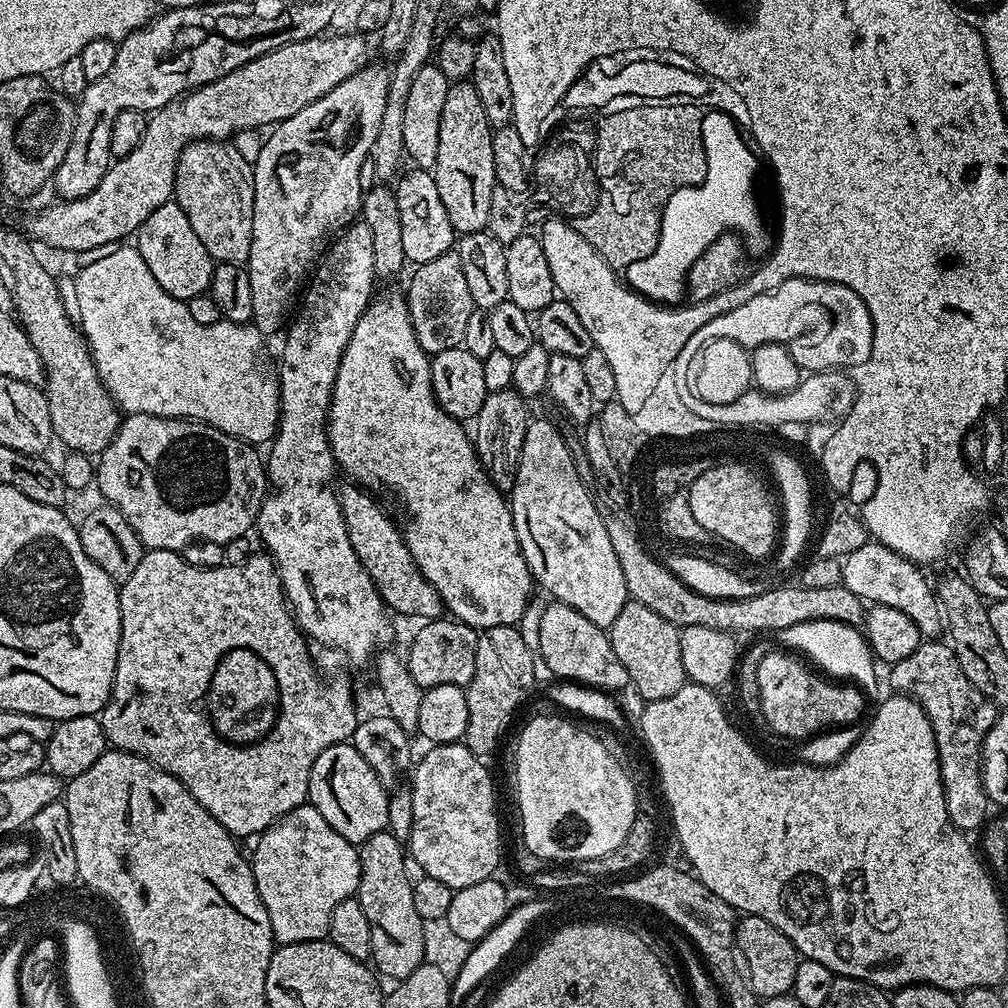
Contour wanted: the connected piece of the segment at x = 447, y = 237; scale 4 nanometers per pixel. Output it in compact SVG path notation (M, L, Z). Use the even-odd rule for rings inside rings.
M428 170L411 171L395 181L394 191L398 198L398 214L402 214L404 259L417 265L425 264L430 262L430 258L438 258L442 254L453 251L458 233L452 229L450 217L446 214L446 206L442 206L442 197L438 194L435 175Z

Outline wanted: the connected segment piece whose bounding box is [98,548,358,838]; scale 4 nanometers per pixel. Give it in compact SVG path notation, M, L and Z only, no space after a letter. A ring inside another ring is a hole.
M161 548L145 551L144 556L138 562L138 567L134 570L134 574L130 574L130 578L123 580L118 588L120 593L118 658L114 670L112 693L103 712L99 713L98 716L100 725L104 727L108 743L113 749L133 752L135 756L141 756L143 760L149 760L154 766L166 770L166 774L178 778L178 782L182 782L182 786L186 786L186 790L190 790L190 794L194 794L194 798L198 798L200 805L236 838L241 838L240 836L255 837L257 834L266 831L277 820L281 820L287 812L305 803L308 798L310 770L314 766L318 754L322 754L322 750L326 750L330 746L345 743L353 735L358 723L356 704L352 701L351 686L348 684L327 684L326 681L320 680L315 666L312 665L312 656L308 653L309 641L300 631L300 627L296 625L296 618L293 616L292 609L288 606L288 600L284 596L284 587L280 581L280 575L276 572L276 563L267 554L259 555L250 555L248 560L242 562L241 565L223 563L219 568L199 568L198 566L190 566L190 562L186 562L180 552L171 552ZM235 649L244 650L244 656L240 656L240 660L232 660L232 664L240 664L240 668L244 668L244 688L240 688L240 692L244 692L244 696L228 696L228 712L232 712L232 716L248 716L248 708L256 708L256 712L260 712L260 708L264 708L264 716L268 716L268 712L273 712L272 708L275 708L277 712L274 722L268 724L268 720L264 720L264 724L260 724L260 728L264 728L262 736L260 732L248 732L248 728L236 728L236 740L232 742L221 736L224 728L215 729L211 714L207 709L211 706L212 692L220 692L220 688L213 688L211 679L214 678L222 658L225 658L226 654L232 653ZM254 654L266 662L267 668L252 668L252 664L256 664L256 660L248 660L248 656ZM264 676L268 676L268 680L272 680L272 692L264 692Z

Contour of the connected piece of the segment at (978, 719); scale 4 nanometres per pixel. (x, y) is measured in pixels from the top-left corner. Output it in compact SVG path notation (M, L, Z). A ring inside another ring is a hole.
M922 642L914 654L891 665L889 672L892 673L888 680L892 683L893 693L917 700L930 718L938 746L942 786L950 822L961 832L972 834L975 828L976 831L983 829L990 816L990 801L984 789L982 757L984 739L994 726L998 707L963 674L951 643L936 643L940 642Z

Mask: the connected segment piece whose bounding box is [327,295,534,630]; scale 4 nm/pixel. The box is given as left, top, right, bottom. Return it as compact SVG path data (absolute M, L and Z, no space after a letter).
M403 295L392 296L389 298L389 300L380 300L380 298L373 299L372 303L369 304L367 310L364 311L364 313L362 314L362 318L358 318L358 326L354 326L354 334L350 334L350 342L348 343L348 345L346 346L346 350L342 354L342 362L338 366L338 374L334 378L332 405L328 408L327 427L328 441L330 442L330 446L332 447L332 456L337 462L339 471L341 473L345 472L345 474L348 475L348 478L351 478L353 481L359 482L361 485L364 486L372 486L368 484L385 484L386 487L392 488L393 494L396 495L402 503L404 503L404 508L406 511L408 511L409 516L408 525L403 525L402 528L406 546L410 550L410 554L414 558L414 562L420 567L420 569L422 570L422 574L430 582L430 586L434 586L434 590L438 590L438 594L442 598L445 609L447 609L447 611L451 613L451 615L455 617L455 619L461 620L463 624L469 624L471 628L475 628L477 630L489 628L490 626L496 626L497 624L511 624L516 626L523 616L523 611L526 610L529 601L532 600L534 596L534 593L532 593L532 588L534 589L532 571L528 569L528 563L526 562L526 558L522 554L520 543L518 542L518 538L516 537L516 531L514 530L514 518L512 517L512 506L509 497L505 495L503 491L500 491L496 488L494 482L485 472L483 465L480 464L480 460L476 455L476 447L473 444L473 437L470 435L469 429L467 428L466 430L464 428L467 427L465 427L465 425L461 423L461 421L456 420L450 414L446 414L442 410L442 406L436 400L435 394L432 393L432 362L428 353L422 350L422 346L418 346L418 338L414 334L414 326L410 322L410 310L408 309L407 299L405 299Z

